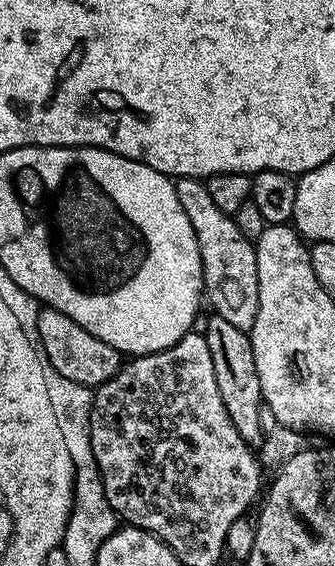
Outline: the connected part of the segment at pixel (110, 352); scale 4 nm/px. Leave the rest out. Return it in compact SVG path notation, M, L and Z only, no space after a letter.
M43 306L36 317L36 329L40 329L40 345L43 355L48 357L49 367L56 369L60 377L68 377L68 381L76 381L76 385L96 389L122 368L124 359L116 348L108 345L108 341L100 341L100 337L92 337L88 329L76 325L72 317L56 309Z

